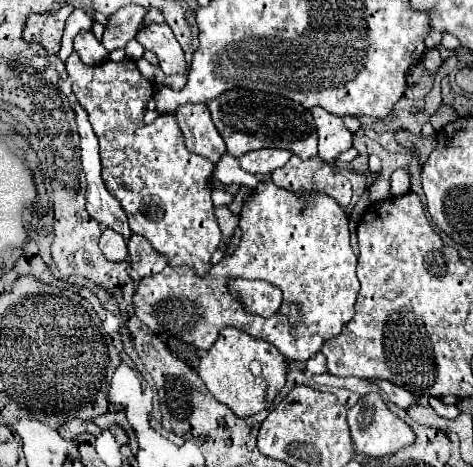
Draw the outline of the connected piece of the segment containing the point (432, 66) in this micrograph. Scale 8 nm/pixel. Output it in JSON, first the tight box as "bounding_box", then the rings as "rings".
{"bounding_box":[423,48,441,72],"rings":[[[437,48],[427,50],[427,52],[423,54],[423,64],[425,64],[425,68],[427,68],[429,72],[437,70],[437,68],[441,66],[441,56],[439,56],[439,50],[437,50]]]}

